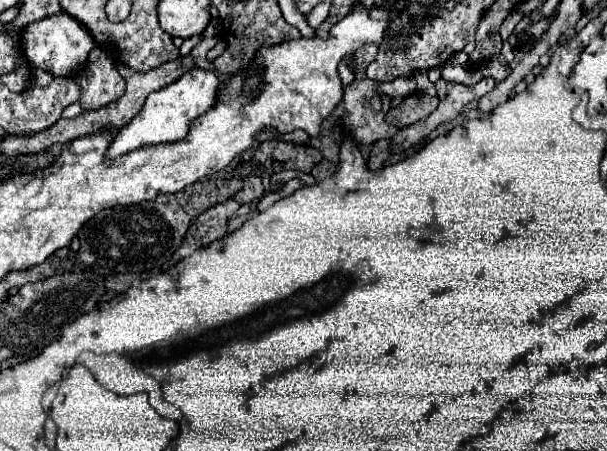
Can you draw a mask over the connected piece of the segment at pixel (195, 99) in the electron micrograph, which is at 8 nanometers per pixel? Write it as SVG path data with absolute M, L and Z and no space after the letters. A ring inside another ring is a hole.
M193 69L193 71L185 73L181 79L177 79L177 83L171 83L169 87L165 87L157 93L151 93L149 99L145 101L143 109L139 111L139 115L113 137L105 157L117 159L117 157L121 157L129 151L141 149L145 145L175 143L175 141L185 139L189 133L191 121L197 119L199 115L203 115L205 111L209 111L217 103L217 91L219 91L219 79L211 71Z

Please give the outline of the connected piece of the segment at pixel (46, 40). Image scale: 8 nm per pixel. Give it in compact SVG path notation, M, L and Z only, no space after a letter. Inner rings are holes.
M57 13L53 17L45 17L41 21L29 23L23 29L21 39L23 39L25 57L31 63L31 67L43 69L55 77L57 75L61 75L61 77L73 75L75 71L85 67L89 51L97 47L95 39L89 35L89 31L81 23L77 23L77 19L73 19L67 13Z

